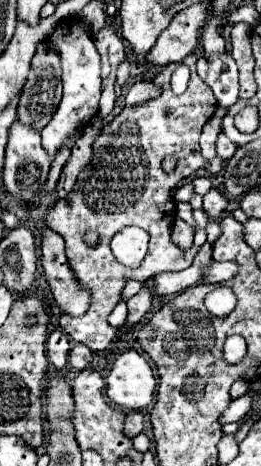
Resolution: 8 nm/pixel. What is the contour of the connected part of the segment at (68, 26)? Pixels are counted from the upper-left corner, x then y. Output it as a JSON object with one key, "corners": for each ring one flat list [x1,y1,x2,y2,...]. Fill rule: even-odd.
{"corners":[[68,18,68,20,60,22,56,26,56,30,52,32,50,42,60,52,60,58,62,58,62,86,64,86,62,102,60,102,54,118,42,130,42,144,44,144,46,152,50,154,50,158,54,158,60,144,70,140,70,136,82,124,90,122,90,118,96,116,102,80,100,80,100,54,96,52,90,34,80,26,80,22,76,18]]}

